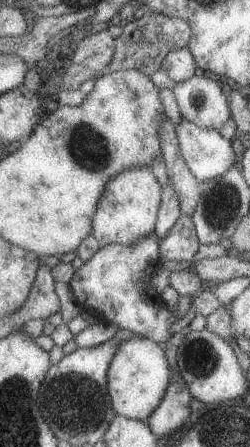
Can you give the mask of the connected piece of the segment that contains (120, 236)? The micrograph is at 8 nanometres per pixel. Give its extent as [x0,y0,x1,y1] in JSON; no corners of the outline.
[93,165,162,248]

